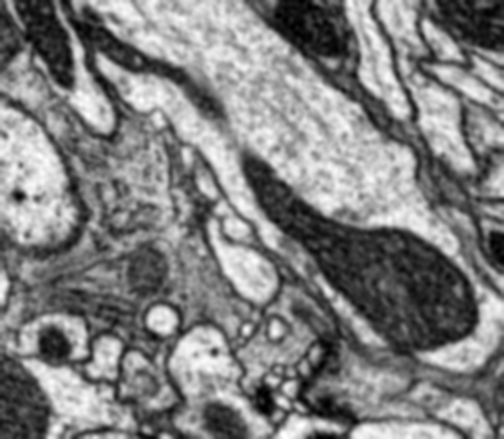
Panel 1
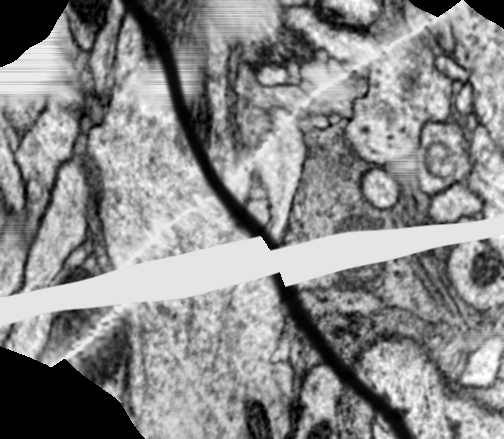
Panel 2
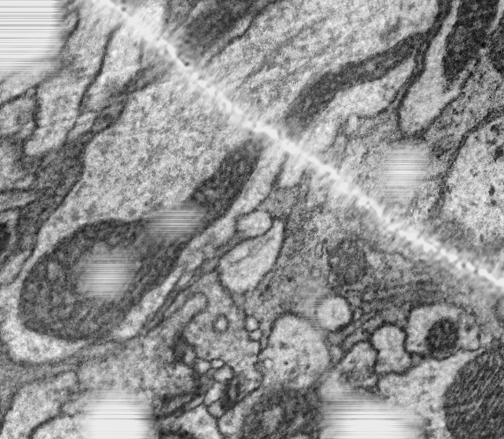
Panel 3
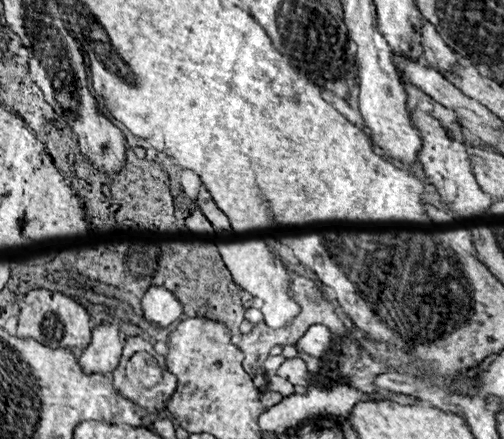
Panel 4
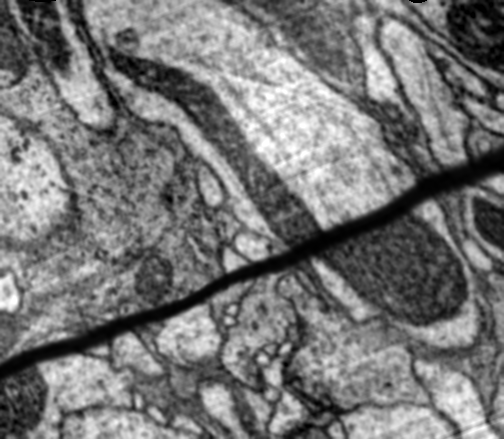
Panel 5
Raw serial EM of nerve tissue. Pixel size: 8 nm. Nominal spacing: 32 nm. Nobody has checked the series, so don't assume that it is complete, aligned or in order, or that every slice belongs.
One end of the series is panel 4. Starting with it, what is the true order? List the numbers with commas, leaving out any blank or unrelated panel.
4, 2, 1, 3, 5

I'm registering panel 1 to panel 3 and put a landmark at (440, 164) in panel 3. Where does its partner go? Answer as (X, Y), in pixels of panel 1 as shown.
(71, 158)

